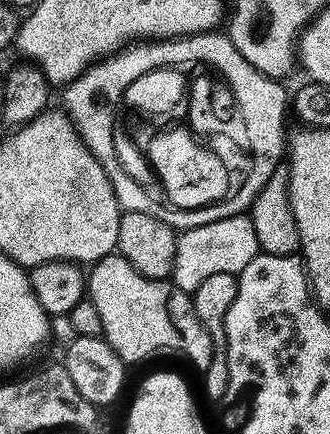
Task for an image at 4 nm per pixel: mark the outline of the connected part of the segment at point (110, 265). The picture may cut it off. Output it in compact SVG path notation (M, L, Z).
M111 254L97 261L88 272L88 299L100 310L100 319L104 321L102 336L116 350L116 354L127 365L133 366L157 352L179 352L187 356L198 370L205 370L212 362L212 338L208 338L208 330L196 318L196 310L191 293L185 292L169 279L153 280L132 266L132 262L123 256Z

